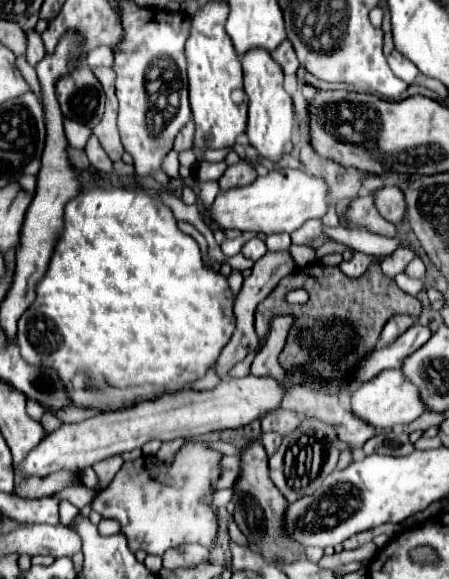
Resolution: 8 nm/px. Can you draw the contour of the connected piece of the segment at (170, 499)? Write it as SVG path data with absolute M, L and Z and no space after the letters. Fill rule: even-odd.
M197 440L183 444L171 464L155 456L125 462L111 484L97 494L93 510L121 524L121 534L125 534L131 552L143 550L153 556L163 556L169 548L181 544L201 544L211 550L219 524L217 510L205 498L213 494L213 482L221 476L221 458L221 452Z

